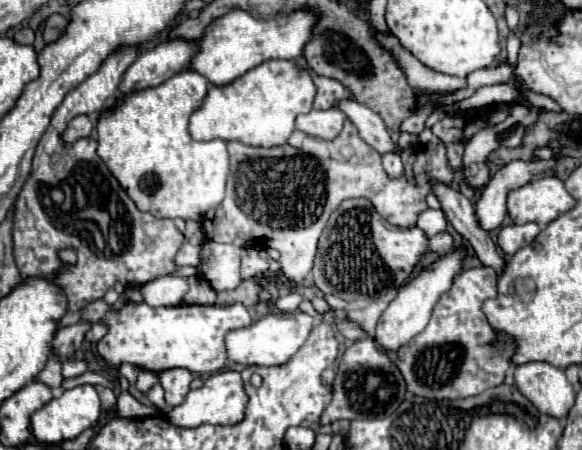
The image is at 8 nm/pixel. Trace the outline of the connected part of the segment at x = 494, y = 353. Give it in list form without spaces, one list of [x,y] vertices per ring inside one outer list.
[[[491,267],[467,269],[453,279],[451,289],[443,293],[435,303],[427,327],[397,351],[395,365],[407,383],[407,391],[425,399],[463,399],[463,397],[479,395],[485,389],[497,387],[499,383],[503,383],[505,371],[511,365],[513,345],[509,337],[497,335],[487,323],[485,315],[481,313],[483,301],[495,295],[497,295],[497,273]]]

